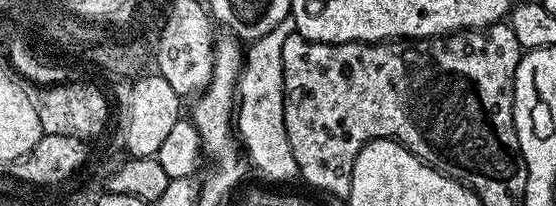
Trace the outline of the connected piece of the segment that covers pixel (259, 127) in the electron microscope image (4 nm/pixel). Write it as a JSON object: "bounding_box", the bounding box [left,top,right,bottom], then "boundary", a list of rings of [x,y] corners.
{"bounding_box":[236,18,298,185],"boundary":[[[291,18],[280,21],[272,33],[253,40],[245,48],[242,72],[238,75],[236,92],[236,138],[244,152],[244,159],[274,185],[282,185],[285,179],[298,175],[296,157],[292,157],[292,145],[288,145],[288,133],[284,129],[284,41],[295,34]]]}

